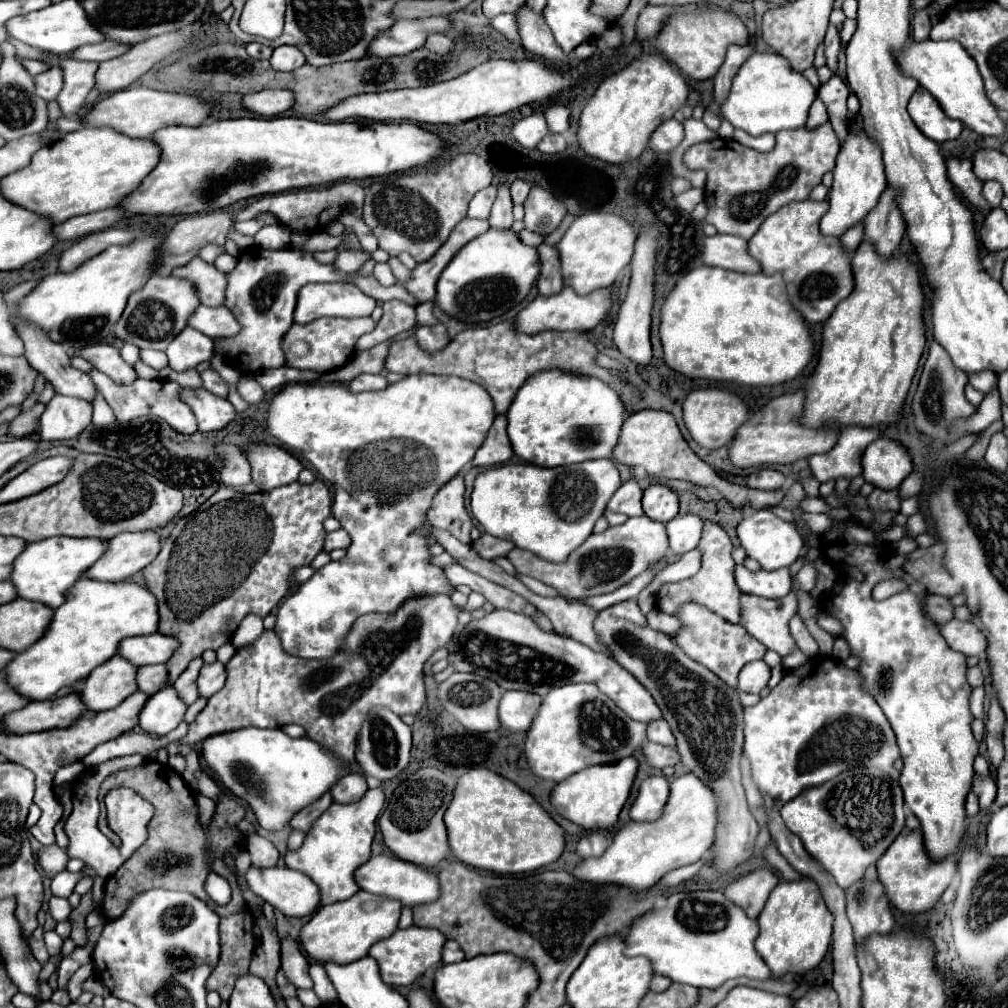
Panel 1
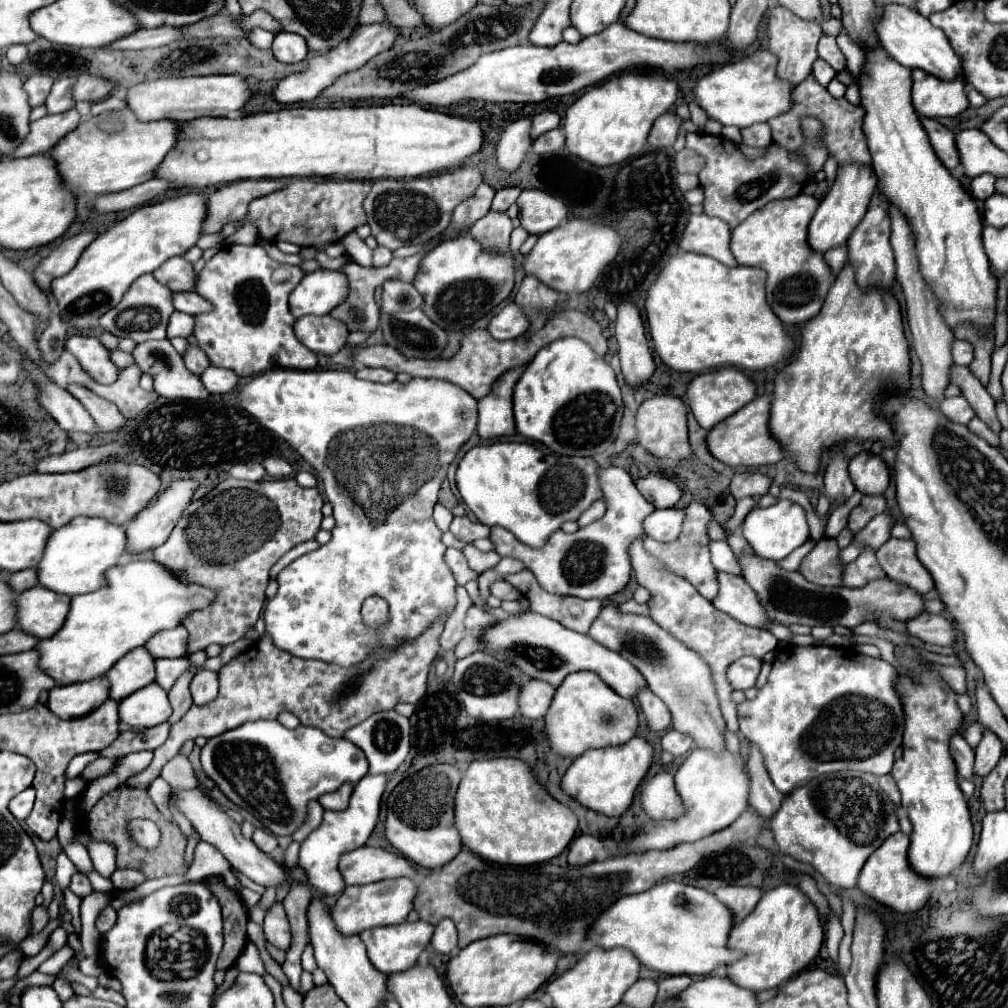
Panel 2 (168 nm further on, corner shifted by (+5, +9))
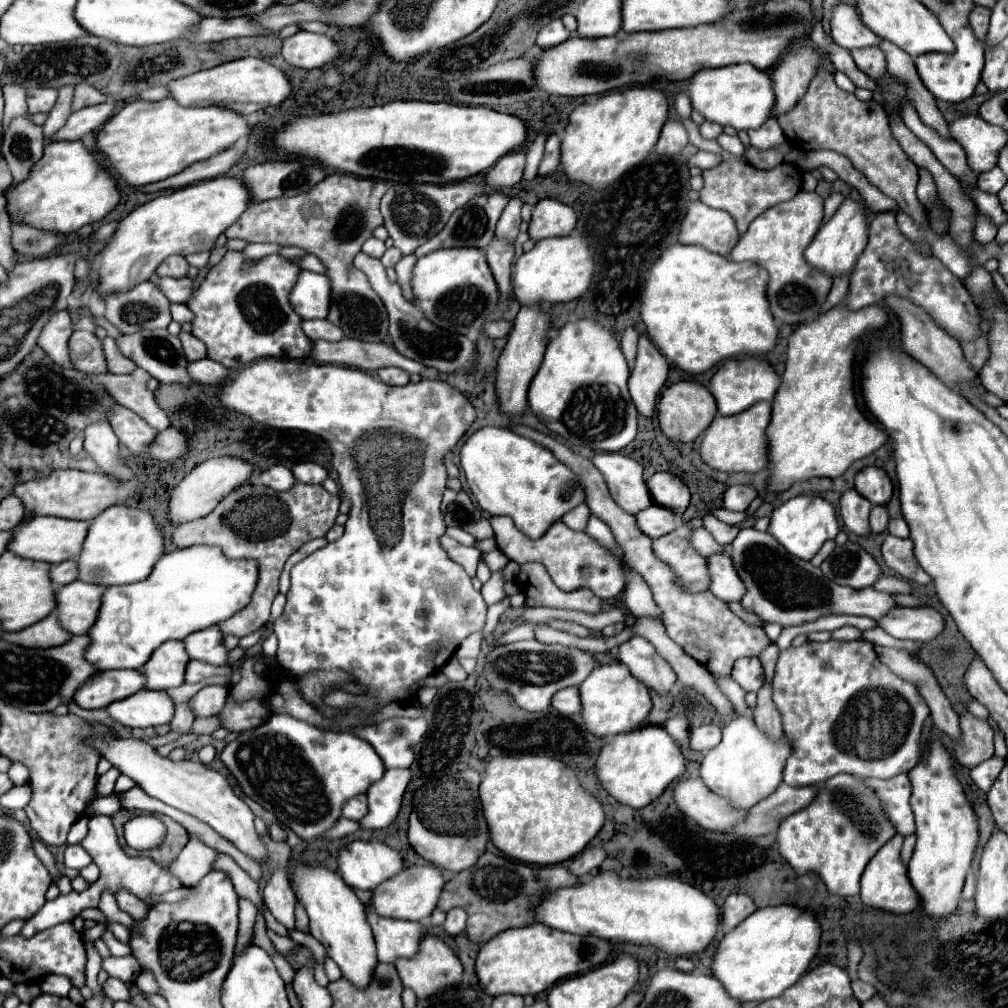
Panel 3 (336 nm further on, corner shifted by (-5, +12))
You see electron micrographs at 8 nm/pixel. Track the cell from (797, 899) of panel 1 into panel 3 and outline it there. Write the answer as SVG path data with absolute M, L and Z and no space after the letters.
M792 905L756 909L718 943L716 955L712 957L712 975L732 999L740 1003L760 1003L780 997L794 985L818 953L818 945L820 927L808 911Z

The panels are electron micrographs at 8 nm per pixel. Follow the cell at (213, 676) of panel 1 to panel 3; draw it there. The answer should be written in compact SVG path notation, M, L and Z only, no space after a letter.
M208 685L204 689L200 689L190 701L188 707L192 711L194 717L214 717L222 711L224 703L226 703L226 695L228 689L222 685Z

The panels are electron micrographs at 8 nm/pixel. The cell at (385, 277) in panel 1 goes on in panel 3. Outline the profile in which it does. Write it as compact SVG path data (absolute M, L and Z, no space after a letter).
M376 237L368 239L368 241L364 243L364 247L362 247L362 253L372 255L372 257L376 257L376 259L380 259L380 257L384 255L384 251L386 251L384 241L380 241L380 239L376 239Z

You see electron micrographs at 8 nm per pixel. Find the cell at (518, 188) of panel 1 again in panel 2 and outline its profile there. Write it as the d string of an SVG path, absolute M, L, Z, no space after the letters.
M508 186L508 188L496 190L496 198L492 202L492 208L494 210L508 210L508 206L516 202L516 198L518 198L520 192L522 192L520 186Z

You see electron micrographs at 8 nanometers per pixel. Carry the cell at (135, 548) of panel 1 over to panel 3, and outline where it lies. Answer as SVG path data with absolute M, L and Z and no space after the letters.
M216 457L216 459L208 459L200 463L172 491L170 519L174 523L184 523L184 519L198 519L200 515L208 515L220 503L220 499L224 499L236 487L248 483L248 479L252 477L252 471L254 471L254 465L240 457Z

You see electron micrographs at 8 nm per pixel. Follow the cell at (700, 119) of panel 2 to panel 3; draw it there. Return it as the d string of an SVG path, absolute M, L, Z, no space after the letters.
M704 121L704 123L700 125L700 133L702 133L702 137L704 137L704 139L716 139L716 137L718 137L720 133L724 133L724 131L722 131L722 127L720 127L720 125Z

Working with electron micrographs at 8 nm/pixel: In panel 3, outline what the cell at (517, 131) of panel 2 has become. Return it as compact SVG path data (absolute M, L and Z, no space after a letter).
M512 151L504 155L488 173L484 183L488 189L498 191L504 187L514 187L522 179L522 169L524 169L524 151Z

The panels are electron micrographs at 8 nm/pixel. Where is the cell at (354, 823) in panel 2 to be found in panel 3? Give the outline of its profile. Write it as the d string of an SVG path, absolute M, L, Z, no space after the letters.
M388 769L384 779L374 783L368 791L370 813L364 817L364 821L360 821L360 825L366 829L388 827L400 811L402 795L410 783L410 777L410 769Z

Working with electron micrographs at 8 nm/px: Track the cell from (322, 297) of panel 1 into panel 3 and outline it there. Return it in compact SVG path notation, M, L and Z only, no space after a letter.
M300 271L300 277L290 291L290 305L302 319L326 319L330 305L328 277Z

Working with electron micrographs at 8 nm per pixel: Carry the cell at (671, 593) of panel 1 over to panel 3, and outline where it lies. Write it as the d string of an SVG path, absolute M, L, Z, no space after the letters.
M680 525L676 531L660 539L654 539L652 551L674 571L674 575L686 591L698 593L710 587L710 575L706 559L688 545L690 533L692 529L688 525Z

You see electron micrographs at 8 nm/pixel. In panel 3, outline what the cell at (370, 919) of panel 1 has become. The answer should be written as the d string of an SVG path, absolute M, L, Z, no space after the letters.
M432 863L412 865L412 867L402 869L396 877L384 881L380 887L376 887L374 897L370 899L370 905L376 909L378 915L384 915L384 917L422 921L422 919L430 917L432 911L436 909L444 883L446 881L442 877L442 871L436 865L432 865Z

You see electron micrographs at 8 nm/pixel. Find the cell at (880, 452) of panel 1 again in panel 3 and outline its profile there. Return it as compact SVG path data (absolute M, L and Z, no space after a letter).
M864 467L854 481L854 489L874 505L886 505L892 499L892 481L884 469Z

